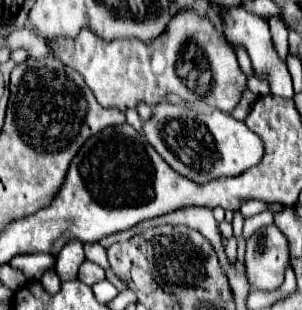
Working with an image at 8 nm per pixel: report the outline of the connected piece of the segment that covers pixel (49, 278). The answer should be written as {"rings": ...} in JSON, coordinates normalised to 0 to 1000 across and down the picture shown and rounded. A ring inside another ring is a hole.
{"rings":[[[182,861],[156,868],[156,874],[142,881],[136,906],[142,906],[142,926],[149,926],[149,932],[162,932],[162,945],[189,945],[189,939],[195,939],[202,906],[195,906],[195,894],[189,894],[189,881],[182,881]]]}

